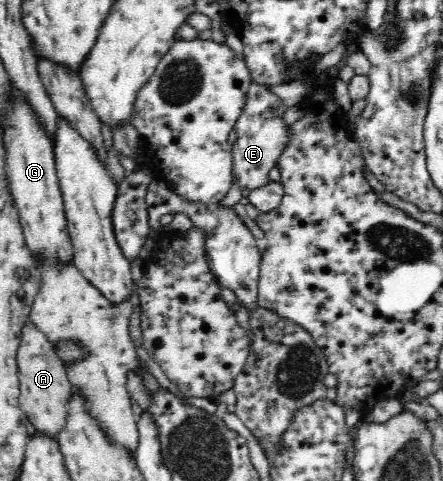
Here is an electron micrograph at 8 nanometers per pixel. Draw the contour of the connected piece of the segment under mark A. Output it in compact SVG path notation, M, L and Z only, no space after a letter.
M30 320L21 327L16 362L20 381L19 405L27 414L31 428L39 432L49 432L57 437L66 416L65 405L72 385L63 363L55 355L51 340Z

